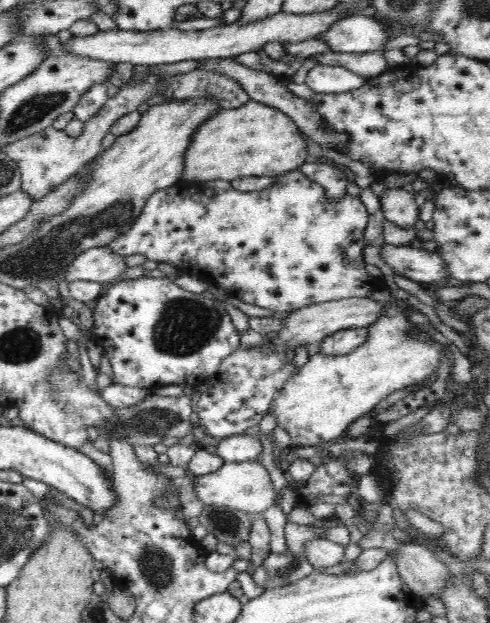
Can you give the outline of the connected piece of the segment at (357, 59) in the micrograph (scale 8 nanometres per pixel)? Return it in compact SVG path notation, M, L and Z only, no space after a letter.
M381 49L362 53L327 51L318 54L316 60L319 65L342 66L363 75L366 79L379 76L389 68L387 58Z

